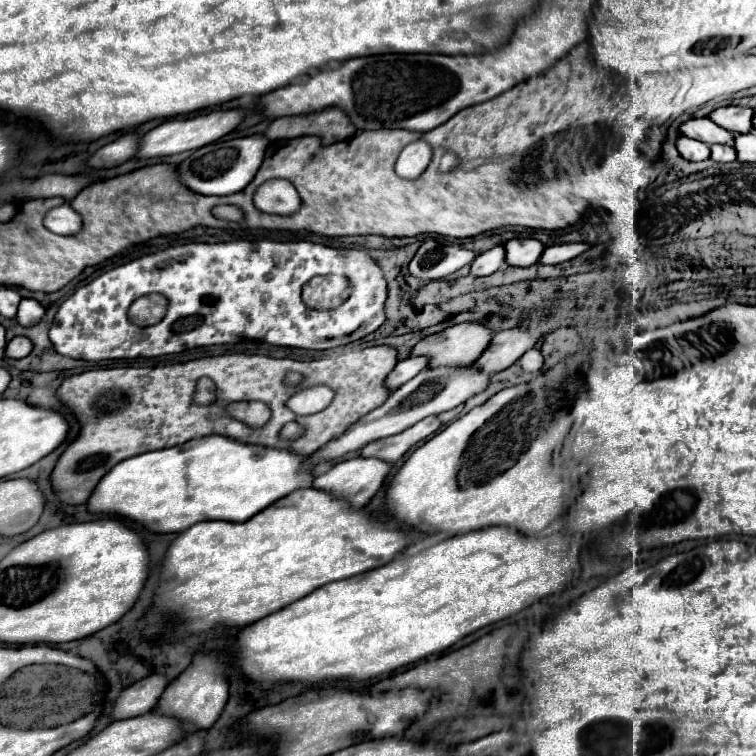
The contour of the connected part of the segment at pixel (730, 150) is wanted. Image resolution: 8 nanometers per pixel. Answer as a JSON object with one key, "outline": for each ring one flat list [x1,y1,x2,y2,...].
{"outline":[[713,144,711,146,711,160,715,162,731,162,737,158,737,152,733,146,727,144]]}

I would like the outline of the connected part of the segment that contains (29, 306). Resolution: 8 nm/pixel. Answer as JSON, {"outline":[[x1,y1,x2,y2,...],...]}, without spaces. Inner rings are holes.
{"outline":[[25,298,25,300,21,300,21,304,19,304,17,322,19,322,21,326,35,326,35,324,43,318,43,314,45,314,45,308,43,308,37,300]]}

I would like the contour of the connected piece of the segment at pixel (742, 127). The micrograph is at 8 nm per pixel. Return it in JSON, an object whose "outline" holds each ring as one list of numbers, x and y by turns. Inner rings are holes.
{"outline":[[725,106,725,108,717,108,715,112,709,114,709,118,731,130,733,134,747,134,753,130,753,116,755,110,753,108,741,108,741,106]]}

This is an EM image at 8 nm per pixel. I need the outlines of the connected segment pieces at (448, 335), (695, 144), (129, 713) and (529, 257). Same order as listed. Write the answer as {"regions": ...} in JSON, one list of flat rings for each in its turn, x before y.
{"regions":[[[463,322,439,334,427,336,411,350,413,356,429,356,429,368,463,366,475,362,495,336,495,330,479,322]],[[681,136,677,140,677,150,685,160,707,160,709,158,709,146,687,136]],[[149,674,147,678,131,684,119,696,113,708,113,718,121,720,121,718,133,718,133,716,151,712,157,706,167,686,169,686,169,680,163,674]],[[513,238,505,244,505,260,511,266,533,266,539,262,541,254,543,254,543,244,535,238]]]}

